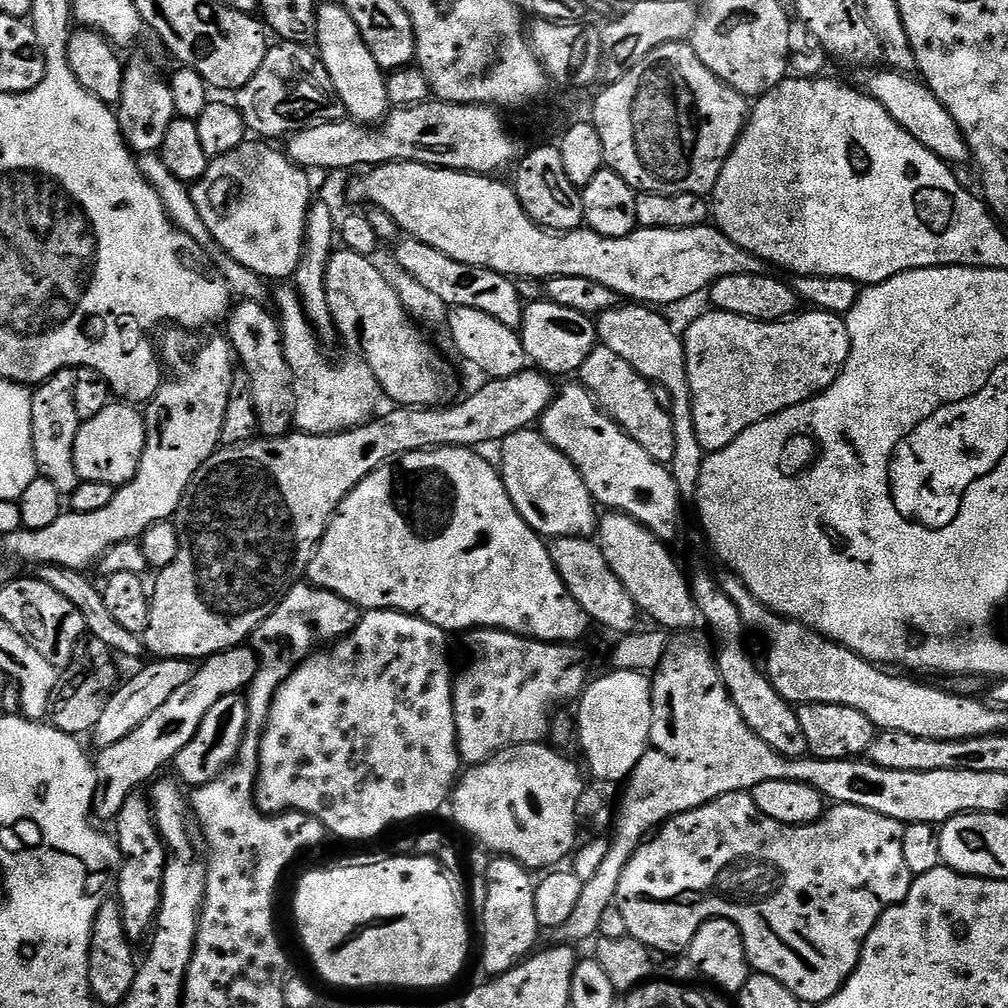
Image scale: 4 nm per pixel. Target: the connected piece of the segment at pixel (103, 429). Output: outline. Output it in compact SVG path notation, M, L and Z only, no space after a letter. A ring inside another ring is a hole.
M109 402L100 414L83 421L78 430L78 438L74 438L74 466L81 480L90 482L106 482L107 484L129 484L138 474L138 466L142 462L142 450L146 446L146 426L144 412L128 402Z

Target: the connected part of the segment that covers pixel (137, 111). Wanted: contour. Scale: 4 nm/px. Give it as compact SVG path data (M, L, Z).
M132 56L124 64L118 119L120 133L124 135L128 147L136 154L159 153L162 142L166 139L166 130L170 130L170 122L177 119L172 85L165 77L164 80L160 77L155 62L148 56Z

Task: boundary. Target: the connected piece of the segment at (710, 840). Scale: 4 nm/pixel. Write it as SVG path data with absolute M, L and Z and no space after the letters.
M731 792L722 798L711 800L700 808L678 814L673 820L660 825L655 835L640 845L634 858L626 862L626 870L622 870L622 878L618 882L618 894L614 906L622 910L622 918L626 918L628 936L656 952L658 950L683 953L692 943L694 934L707 920L734 922L744 939L744 949L748 955L749 965L756 972L782 982L782 986L786 986L786 990L790 990L790 994L794 994L805 1005L819 1006L822 1001L829 1000L850 978L850 974L858 966L866 938L870 930L874 930L878 918L882 918L887 908L893 908L895 904L902 903L910 890L914 877L910 866L906 866L906 858L902 854L903 833L904 825L899 824L894 818L886 818L882 814L874 814L874 810L862 810L862 806L850 806L849 804L829 807L824 815L819 820L815 820L813 824L795 825L774 822L774 818L758 810L751 794Z

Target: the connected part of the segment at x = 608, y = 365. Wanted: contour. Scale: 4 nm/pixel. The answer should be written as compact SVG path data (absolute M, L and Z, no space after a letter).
M597 346L590 354L590 358L586 358L586 362L582 362L578 380L588 392L595 396L596 403L604 409L604 413L626 435L634 438L634 442L638 442L638 446L642 446L642 450L646 450L646 454L650 454L650 458L654 458L665 466L671 465L674 458L672 413L668 408L658 406L658 402L654 398L654 387L641 372L634 370L634 366L630 366L630 362L618 358L618 354L614 354L614 350Z

